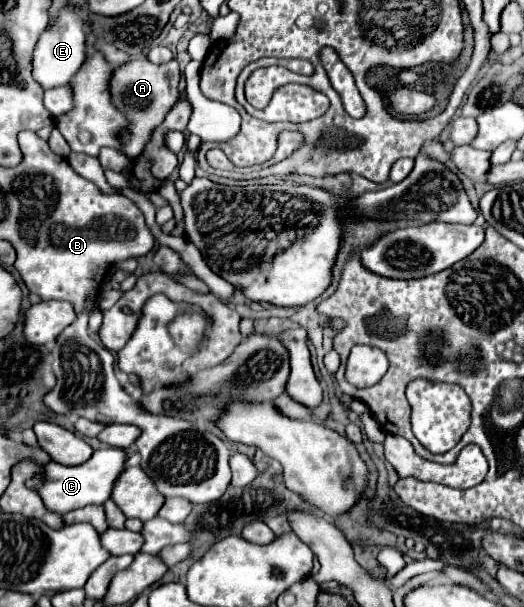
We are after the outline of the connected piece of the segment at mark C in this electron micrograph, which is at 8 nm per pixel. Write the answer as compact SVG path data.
M108 447L108 449L94 451L92 459L88 459L88 463L82 463L82 465L66 466L50 461L44 469L44 475L48 477L48 481L40 487L38 485L40 475L35 475L27 481L27 487L40 493L40 497L44 499L44 505L50 511L56 511L62 515L68 511L74 511L76 507L84 507L84 505L92 505L92 503L102 505L104 501L108 501L112 497L114 483L120 477L120 473L124 471L126 459L128 459L128 455L124 449Z

